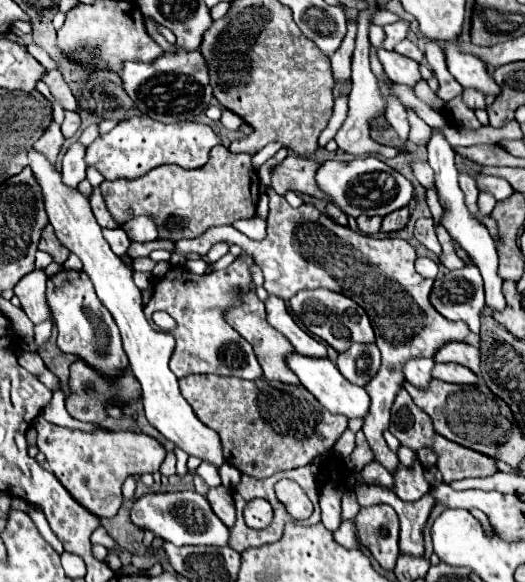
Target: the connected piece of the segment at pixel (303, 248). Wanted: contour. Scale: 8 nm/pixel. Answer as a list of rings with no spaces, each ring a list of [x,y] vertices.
[[[273,187],[267,189],[269,195],[269,219],[267,219],[267,237],[263,241],[253,241],[243,233],[239,233],[237,229],[233,229],[231,225],[217,226],[213,229],[207,229],[201,237],[197,239],[181,239],[175,243],[175,249],[171,251],[171,265],[173,267],[183,267],[185,259],[189,253],[199,253],[199,255],[207,255],[207,251],[219,243],[225,241],[227,245],[239,245],[243,251],[247,251],[257,265],[261,267],[263,275],[265,275],[265,289],[269,295],[275,295],[279,299],[283,299],[285,303],[297,295],[303,289],[331,289],[331,291],[339,291],[347,297],[351,297],[353,301],[357,301],[371,319],[371,325],[375,329],[375,337],[377,337],[377,347],[381,351],[381,369],[379,373],[365,385],[365,391],[371,397],[371,409],[369,409],[369,417],[363,423],[363,433],[369,441],[369,447],[375,455],[375,459],[389,471],[395,473],[399,469],[399,459],[397,455],[387,447],[385,439],[383,439],[383,431],[389,429],[389,419],[391,419],[391,407],[393,401],[397,397],[397,391],[403,389],[405,377],[403,377],[403,365],[409,359],[417,359],[417,357],[435,357],[435,353],[453,341],[461,341],[473,347],[481,347],[481,339],[477,333],[469,331],[465,321],[449,321],[445,319],[441,313],[437,313],[437,309],[431,305],[429,295],[431,295],[431,287],[433,281],[421,277],[415,271],[415,249],[399,239],[399,237],[387,237],[387,239],[377,239],[377,237],[369,237],[369,235],[361,235],[357,231],[351,231],[349,227],[343,227],[339,223],[335,223],[331,217],[327,217],[325,213],[317,211],[311,203],[303,203],[301,207],[293,209],[285,197],[277,195],[273,191]]]

